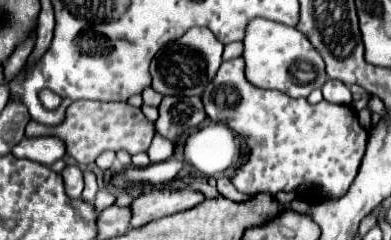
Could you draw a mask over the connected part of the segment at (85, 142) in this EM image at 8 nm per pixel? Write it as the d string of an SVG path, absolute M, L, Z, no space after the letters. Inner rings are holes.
M78 100L66 110L66 120L60 126L42 126L34 120L26 124L26 136L54 136L60 138L66 146L66 154L72 156L78 164L92 164L104 150L126 150L130 156L146 152L154 138L154 122L150 122L140 108L134 108L126 102L86 102Z

